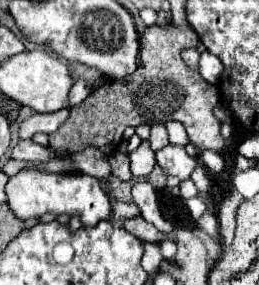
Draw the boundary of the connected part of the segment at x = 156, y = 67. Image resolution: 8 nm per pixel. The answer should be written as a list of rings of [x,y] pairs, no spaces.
[[[168,23],[162,27],[148,27],[140,35],[138,69],[130,75],[130,79],[112,79],[104,85],[98,85],[78,107],[72,107],[68,119],[60,125],[60,129],[48,135],[54,151],[80,153],[82,149],[92,145],[98,147],[104,155],[112,155],[122,141],[124,127],[138,125],[136,135],[144,141],[150,135],[150,125],[174,119],[186,127],[186,133],[198,151],[210,149],[222,155],[226,141],[220,135],[220,121],[212,113],[212,109],[220,101],[218,89],[216,85],[204,81],[200,73],[190,69],[180,57],[182,49],[196,47],[198,43],[200,39],[190,25],[178,27],[174,23]]]

